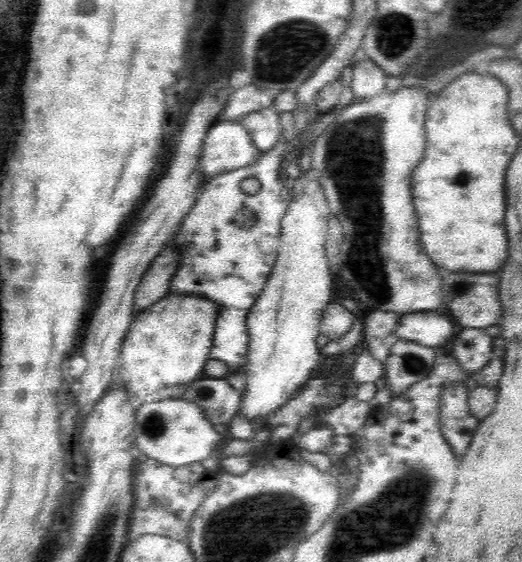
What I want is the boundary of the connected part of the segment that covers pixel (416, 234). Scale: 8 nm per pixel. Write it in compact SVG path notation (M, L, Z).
M402 88L398 92L382 92L368 100L354 100L346 106L334 124L330 124L322 136L316 138L310 152L310 166L318 174L320 186L324 188L326 202L332 216L340 220L346 238L342 242L342 266L340 276L352 288L362 304L382 312L394 314L416 314L442 308L442 276L440 268L422 252L418 218L410 188L410 178L414 168L424 160L424 150L428 148L426 112L430 104L430 94L420 88Z

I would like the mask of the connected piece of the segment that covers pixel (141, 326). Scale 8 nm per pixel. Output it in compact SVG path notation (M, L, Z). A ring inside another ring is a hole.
M170 292L166 298L132 318L134 322L124 338L122 354L116 360L114 370L114 384L126 384L132 406L138 406L140 410L146 398L150 404L170 386L184 386L204 378L202 370L210 360L216 334L216 314L220 314L220 306L212 300Z

